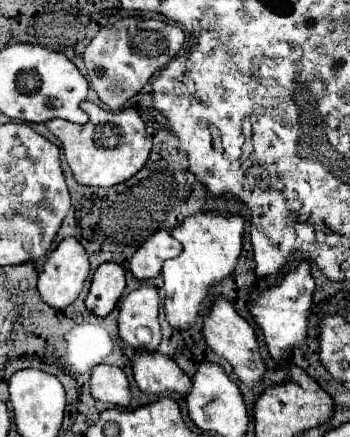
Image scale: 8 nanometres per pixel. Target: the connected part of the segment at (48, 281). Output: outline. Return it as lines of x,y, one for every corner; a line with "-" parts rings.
66,237
46,259
38,277
38,293
52,309
66,309
78,299
88,273
88,253
74,237

